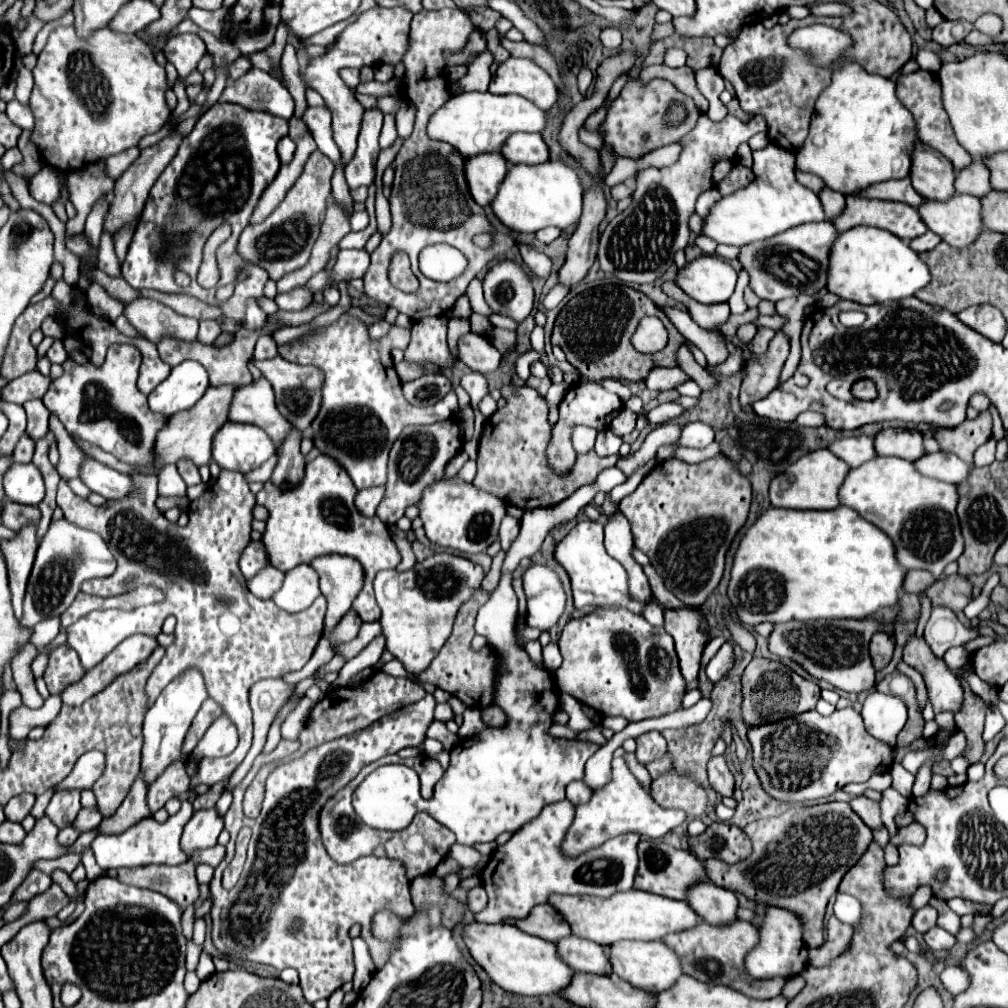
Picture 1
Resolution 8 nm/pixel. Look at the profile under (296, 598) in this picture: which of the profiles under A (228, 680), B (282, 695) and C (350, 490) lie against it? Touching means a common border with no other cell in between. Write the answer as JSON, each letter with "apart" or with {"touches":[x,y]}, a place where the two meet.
{"A":{"touches":[292,612]},"B":"apart","C":{"touches":[297,565]}}

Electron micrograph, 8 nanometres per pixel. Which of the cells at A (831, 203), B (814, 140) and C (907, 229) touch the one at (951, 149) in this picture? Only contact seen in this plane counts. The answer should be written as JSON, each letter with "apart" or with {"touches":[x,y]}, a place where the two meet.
{"A":"apart","B":{"touches":[906,108]},"C":"apart"}

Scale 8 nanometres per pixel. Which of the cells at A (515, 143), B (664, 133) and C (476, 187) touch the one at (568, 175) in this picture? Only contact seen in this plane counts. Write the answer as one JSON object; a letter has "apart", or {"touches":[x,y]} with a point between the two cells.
{"A":{"touches":[528,163]},"B":"apart","C":{"touches":[499,184]}}

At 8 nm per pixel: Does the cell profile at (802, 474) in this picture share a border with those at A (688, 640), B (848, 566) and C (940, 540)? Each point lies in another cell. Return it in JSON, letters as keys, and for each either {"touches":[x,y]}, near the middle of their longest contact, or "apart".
{"A":"apart","B":{"touches":[805,509]},"C":{"touches":[840,485]}}

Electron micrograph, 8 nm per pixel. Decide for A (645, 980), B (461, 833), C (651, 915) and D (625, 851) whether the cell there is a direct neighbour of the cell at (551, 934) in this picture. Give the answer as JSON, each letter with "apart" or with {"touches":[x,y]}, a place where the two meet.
{"A":"apart","B":"apart","C":{"touches":[561,915]},"D":{"touches":[526,915]}}

